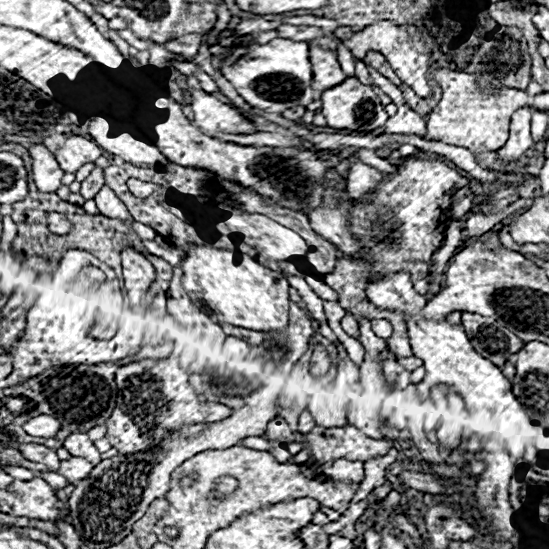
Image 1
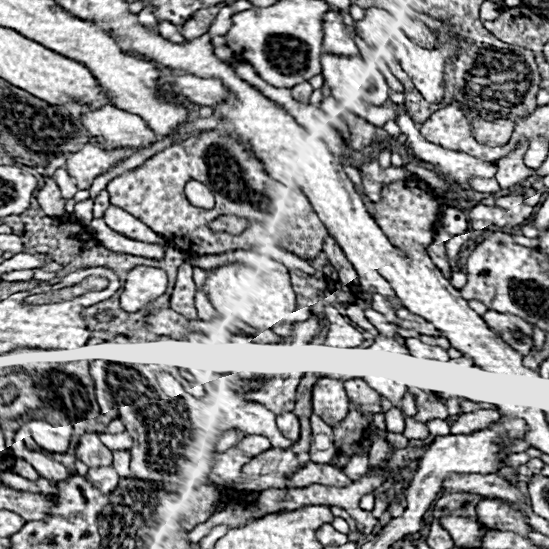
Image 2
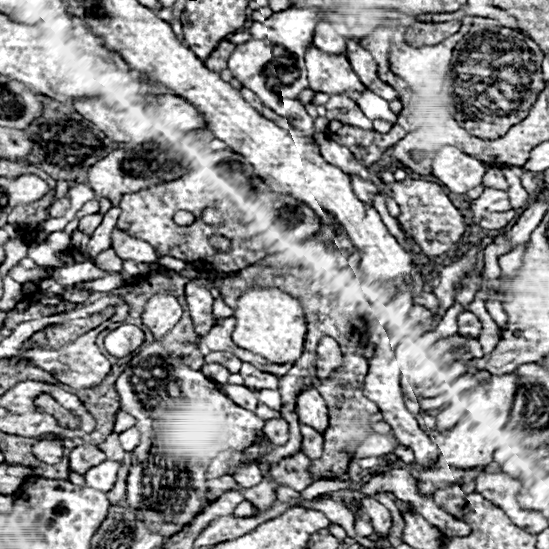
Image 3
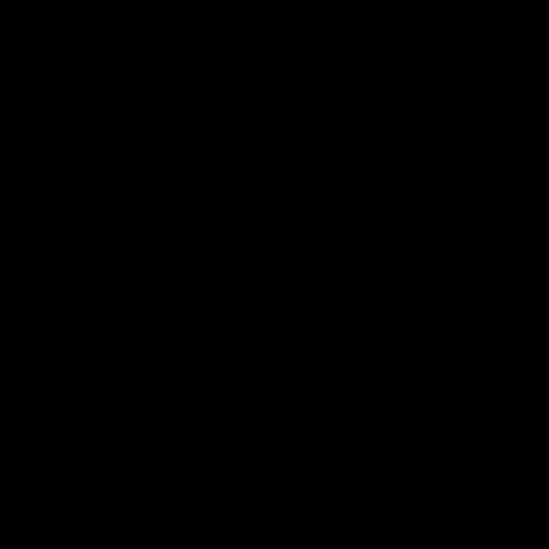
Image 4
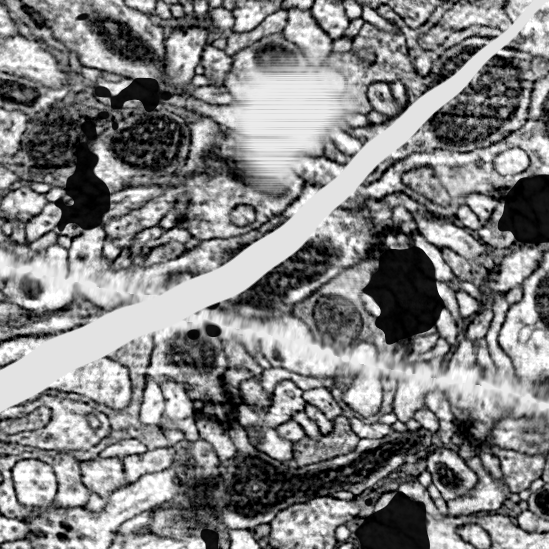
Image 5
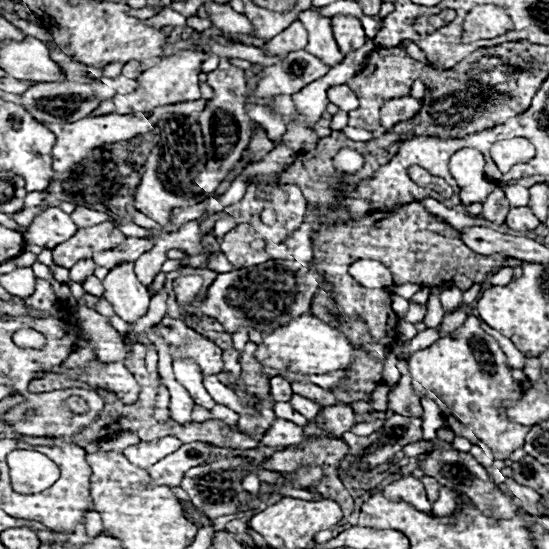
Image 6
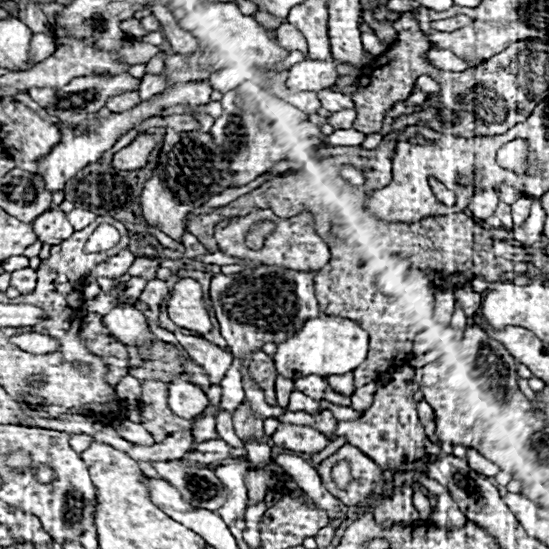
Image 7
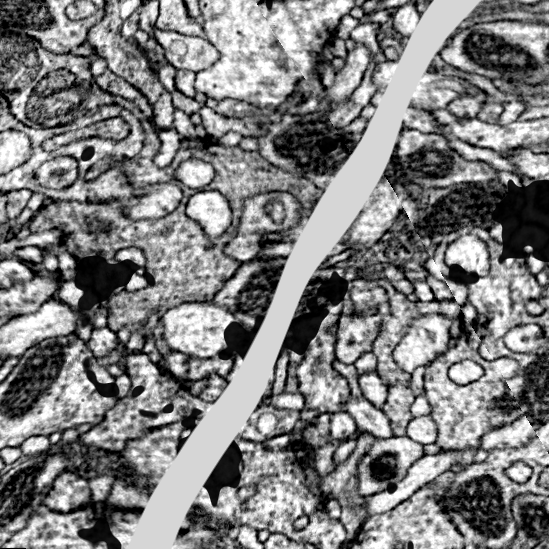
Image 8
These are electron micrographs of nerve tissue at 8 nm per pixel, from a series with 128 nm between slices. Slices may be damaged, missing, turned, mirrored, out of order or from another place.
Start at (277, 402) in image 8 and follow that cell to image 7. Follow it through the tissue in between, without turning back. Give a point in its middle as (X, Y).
(341, 414)

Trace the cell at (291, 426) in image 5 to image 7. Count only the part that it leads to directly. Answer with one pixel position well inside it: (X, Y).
(286, 437)

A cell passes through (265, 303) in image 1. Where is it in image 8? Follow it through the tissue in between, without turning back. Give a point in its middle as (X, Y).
(206, 330)

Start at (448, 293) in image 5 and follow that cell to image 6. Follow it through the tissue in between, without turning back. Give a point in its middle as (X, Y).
(450, 298)

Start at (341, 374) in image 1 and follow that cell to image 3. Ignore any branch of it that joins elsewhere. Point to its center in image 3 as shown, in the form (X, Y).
(382, 385)

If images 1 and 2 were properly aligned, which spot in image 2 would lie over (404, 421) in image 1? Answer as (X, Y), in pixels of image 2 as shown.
(413, 424)

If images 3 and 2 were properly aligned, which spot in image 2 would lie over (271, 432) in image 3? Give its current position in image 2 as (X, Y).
(280, 425)

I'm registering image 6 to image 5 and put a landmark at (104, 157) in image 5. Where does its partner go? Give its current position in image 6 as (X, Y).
(133, 176)

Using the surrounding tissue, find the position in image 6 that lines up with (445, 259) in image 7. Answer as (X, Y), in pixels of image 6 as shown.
(438, 255)

